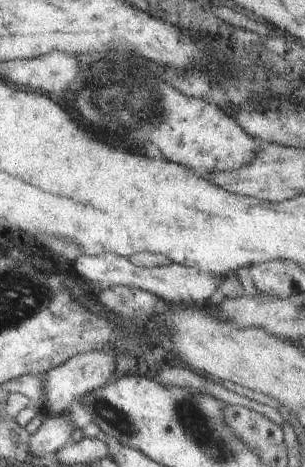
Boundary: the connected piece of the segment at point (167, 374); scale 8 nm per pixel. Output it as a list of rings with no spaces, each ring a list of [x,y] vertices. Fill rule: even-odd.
[[[169,366],[165,367],[155,378],[156,382],[167,387],[189,387],[204,393],[209,393],[219,400],[223,400],[229,406],[243,406],[249,410],[255,410],[259,414],[263,414],[272,422],[281,426],[283,418],[278,408],[271,408],[265,404],[243,397],[233,391],[227,390],[221,383],[215,384],[204,374],[197,373],[191,369],[177,368]]]

